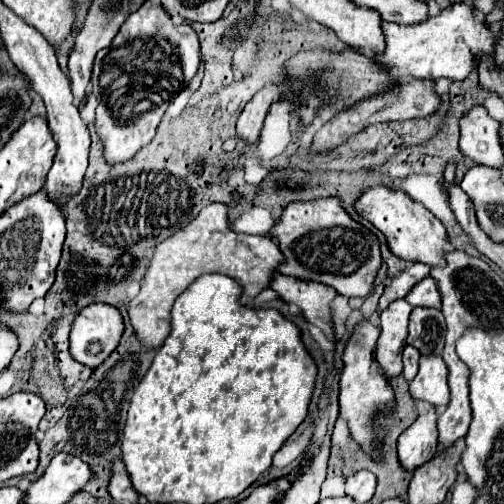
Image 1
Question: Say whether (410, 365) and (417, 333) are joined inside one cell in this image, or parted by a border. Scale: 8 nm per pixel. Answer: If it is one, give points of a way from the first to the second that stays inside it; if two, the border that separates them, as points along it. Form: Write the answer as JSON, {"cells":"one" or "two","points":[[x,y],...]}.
{"cells":"two","points":[[407,344],[411,345],[413,348],[418,349],[421,355]]}

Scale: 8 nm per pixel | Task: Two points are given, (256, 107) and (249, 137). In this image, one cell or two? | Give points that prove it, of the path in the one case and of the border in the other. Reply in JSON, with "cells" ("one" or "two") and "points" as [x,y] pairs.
{"cells":"one","points":[[257,123]]}

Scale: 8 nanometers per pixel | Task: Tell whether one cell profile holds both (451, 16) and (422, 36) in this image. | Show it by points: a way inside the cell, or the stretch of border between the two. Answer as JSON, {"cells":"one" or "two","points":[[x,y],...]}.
{"cells":"one","points":[[451,18]]}

